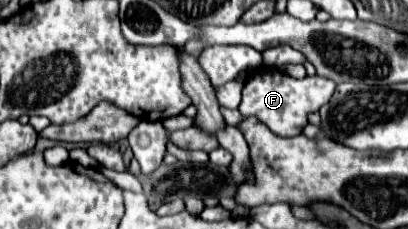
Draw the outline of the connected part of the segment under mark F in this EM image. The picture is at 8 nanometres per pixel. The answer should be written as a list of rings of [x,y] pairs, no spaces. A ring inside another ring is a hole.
[[[260,67],[250,73],[244,91],[242,91],[242,103],[240,103],[240,113],[244,117],[258,117],[262,123],[266,123],[276,135],[282,137],[294,137],[300,135],[302,129],[308,125],[308,115],[320,111],[324,103],[332,97],[336,89],[336,83],[330,79],[324,79],[320,75],[306,75],[304,79],[294,79],[286,75],[280,69],[274,67]]]

